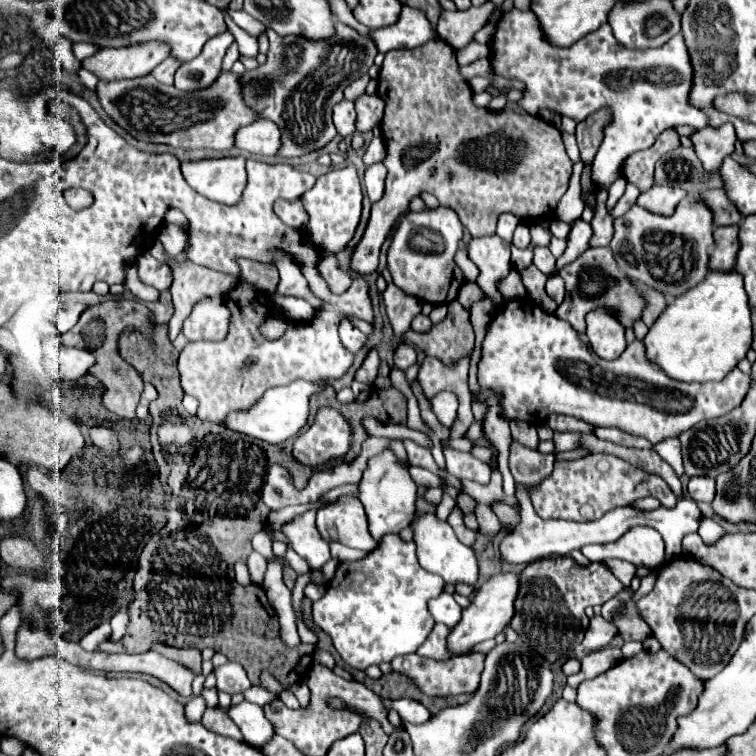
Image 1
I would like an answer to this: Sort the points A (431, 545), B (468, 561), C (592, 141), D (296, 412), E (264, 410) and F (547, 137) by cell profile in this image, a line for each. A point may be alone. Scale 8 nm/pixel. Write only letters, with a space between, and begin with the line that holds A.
A B
C
D E
F

